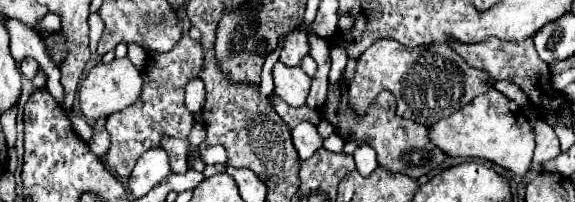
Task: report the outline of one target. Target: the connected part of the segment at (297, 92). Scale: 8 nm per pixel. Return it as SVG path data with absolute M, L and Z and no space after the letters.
M276 63L274 67L274 91L280 99L284 99L292 107L300 107L306 103L312 79L300 67L286 67L284 63Z

